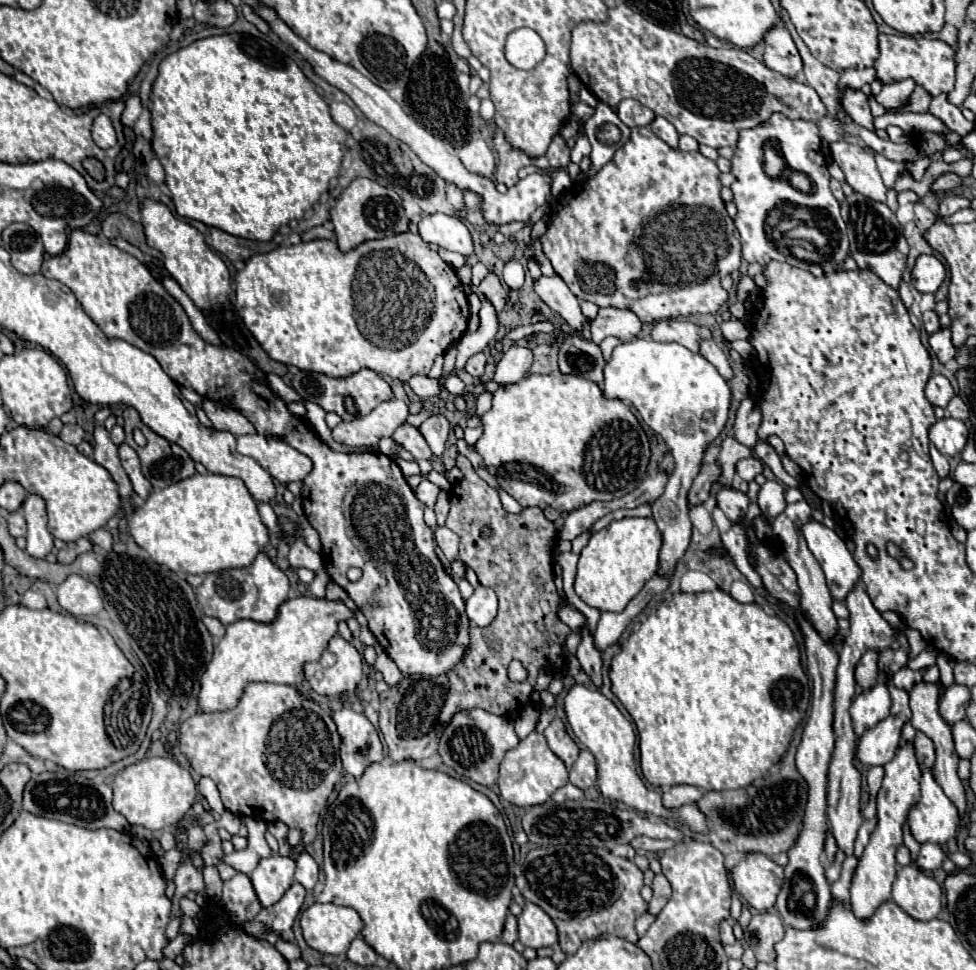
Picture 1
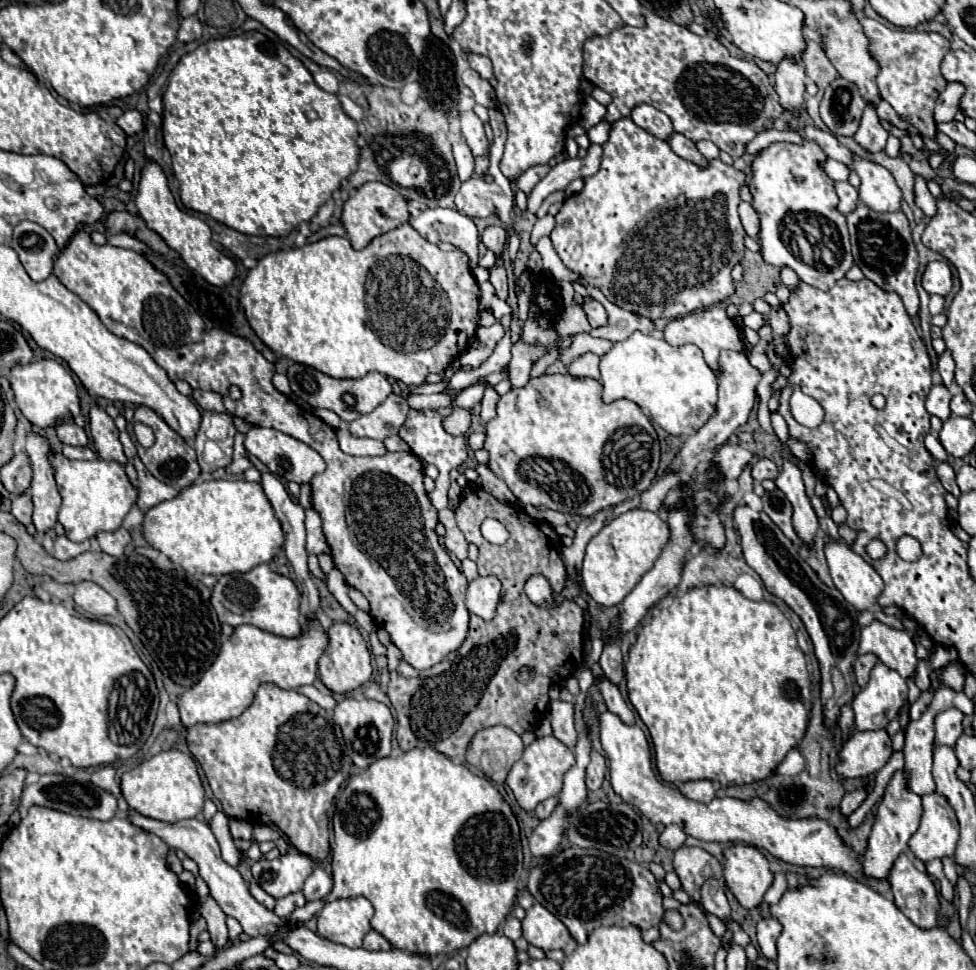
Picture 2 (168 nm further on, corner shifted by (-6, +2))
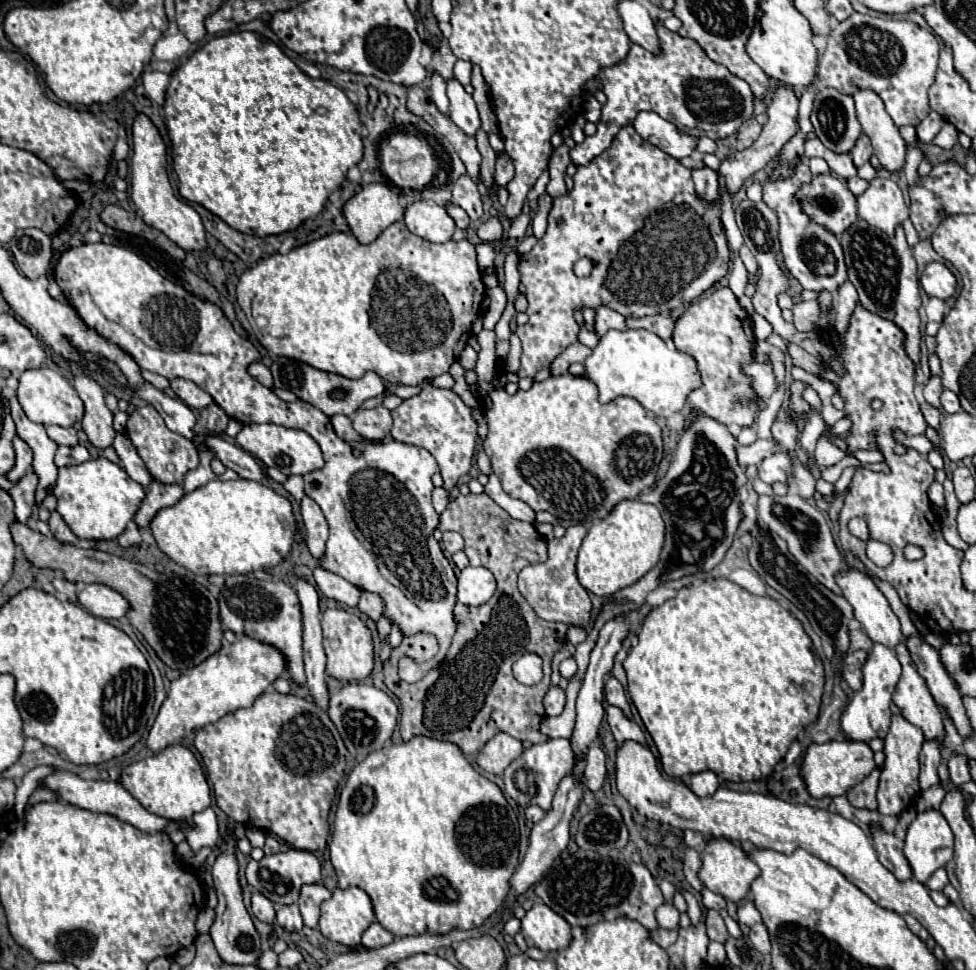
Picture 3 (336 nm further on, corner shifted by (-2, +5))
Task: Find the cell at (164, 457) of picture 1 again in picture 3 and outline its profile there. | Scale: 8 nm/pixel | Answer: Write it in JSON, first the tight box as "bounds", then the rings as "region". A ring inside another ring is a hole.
{"bounds":[126,406,200,484],"region":[[[142,406],[136,408],[126,424],[126,434],[130,438],[130,442],[134,444],[138,456],[144,460],[146,468],[150,470],[150,474],[154,476],[154,480],[162,482],[162,484],[180,484],[184,482],[186,472],[194,470],[200,464],[198,458],[198,450],[194,448],[192,442],[188,442],[186,438],[182,438],[180,434],[168,430],[168,426],[164,426],[164,420],[160,418],[160,414],[156,414],[156,410],[152,410],[152,406]]]}

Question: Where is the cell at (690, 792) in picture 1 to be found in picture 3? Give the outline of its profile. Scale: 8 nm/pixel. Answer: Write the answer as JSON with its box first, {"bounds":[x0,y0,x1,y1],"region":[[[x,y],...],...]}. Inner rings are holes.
{"bounds":[686,772,720,796],"region":[[[700,772],[700,774],[692,774],[692,776],[688,776],[686,778],[686,786],[694,792],[694,794],[698,794],[698,796],[712,796],[716,790],[718,790],[718,786],[720,786],[720,780],[718,780],[718,776],[714,774],[714,772]]]}

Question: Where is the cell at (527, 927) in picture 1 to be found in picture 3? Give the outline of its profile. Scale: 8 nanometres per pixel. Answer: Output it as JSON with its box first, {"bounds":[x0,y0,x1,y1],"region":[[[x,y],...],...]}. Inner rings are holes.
{"bounds":[522,902,570,952],"region":[[[536,902],[522,920],[522,936],[528,946],[536,946],[544,952],[556,952],[570,944],[570,924],[550,910],[544,902]]]}

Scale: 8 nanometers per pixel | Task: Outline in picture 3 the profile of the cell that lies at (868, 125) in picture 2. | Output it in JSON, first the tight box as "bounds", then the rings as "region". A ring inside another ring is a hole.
{"bounds":[852,134,872,168],"region":[[[862,134],[862,136],[858,138],[854,150],[852,150],[852,162],[854,162],[856,168],[860,168],[860,166],[864,166],[864,164],[870,160],[870,156],[872,156],[870,140],[868,140],[866,134]]]}

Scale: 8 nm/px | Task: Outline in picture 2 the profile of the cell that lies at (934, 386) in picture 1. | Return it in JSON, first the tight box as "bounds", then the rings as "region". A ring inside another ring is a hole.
{"bounds":[926,385,952,421],"region":[[[932,385],[928,397],[926,397],[926,409],[928,413],[940,417],[942,421],[946,421],[950,417],[950,399],[952,395],[948,393],[948,389],[944,389],[944,385]]]}

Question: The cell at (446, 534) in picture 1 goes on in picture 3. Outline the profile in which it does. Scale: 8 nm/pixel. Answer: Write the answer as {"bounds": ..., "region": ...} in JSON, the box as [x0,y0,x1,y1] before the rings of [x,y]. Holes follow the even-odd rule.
{"bounds":[442,532,464,554],"region":[[[444,532],[442,544],[444,544],[444,548],[446,548],[450,554],[454,554],[454,552],[458,552],[458,550],[464,548],[464,538],[462,538],[458,532]]]}

